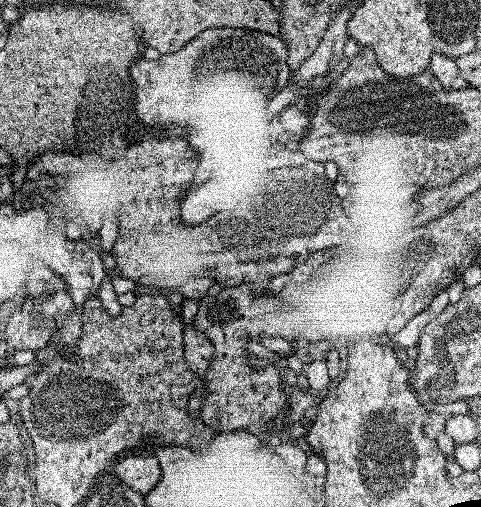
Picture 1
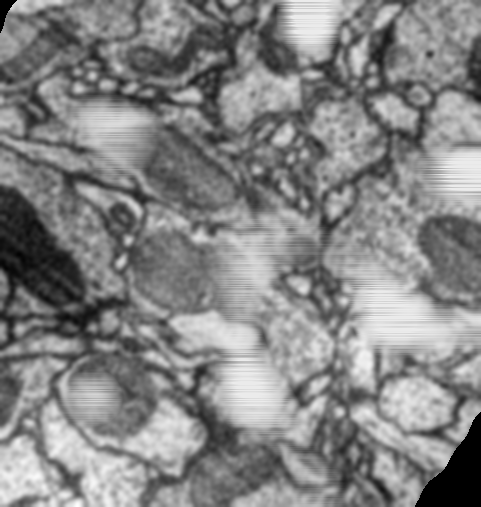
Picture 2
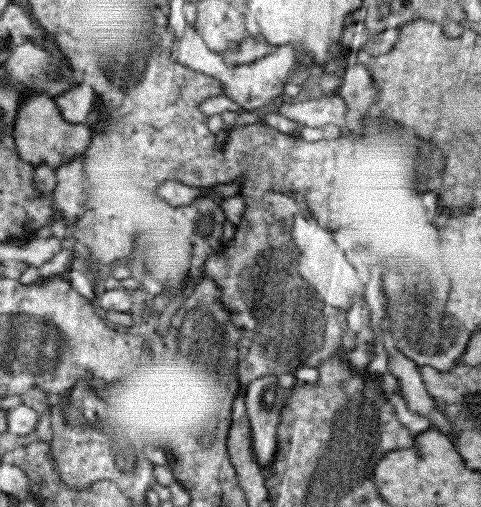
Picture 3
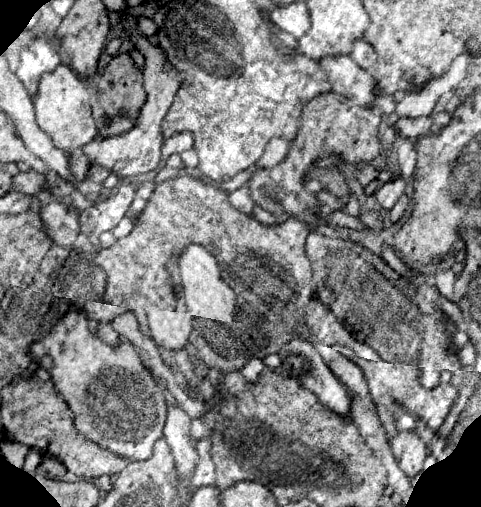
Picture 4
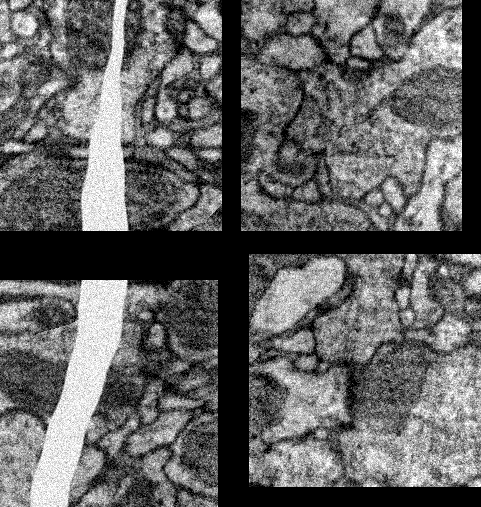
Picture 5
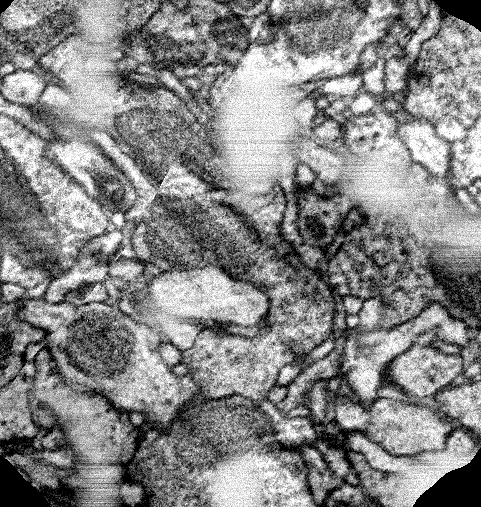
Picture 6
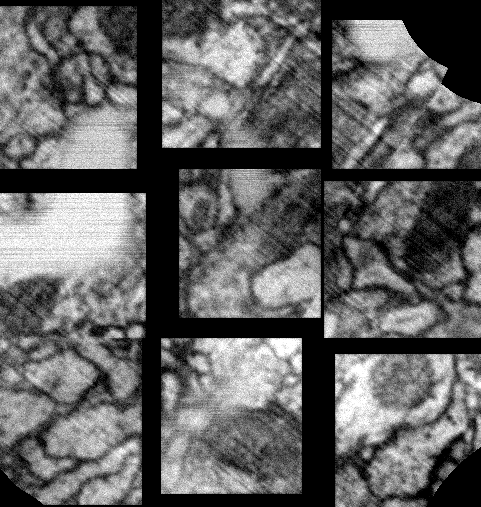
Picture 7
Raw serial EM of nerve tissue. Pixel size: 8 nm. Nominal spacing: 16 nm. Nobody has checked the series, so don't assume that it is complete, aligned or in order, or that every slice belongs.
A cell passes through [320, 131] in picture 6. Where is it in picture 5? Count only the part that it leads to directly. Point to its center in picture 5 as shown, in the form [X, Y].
[200, 107]

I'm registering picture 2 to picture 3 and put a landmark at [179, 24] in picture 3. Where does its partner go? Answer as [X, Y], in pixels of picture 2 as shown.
[450, 308]

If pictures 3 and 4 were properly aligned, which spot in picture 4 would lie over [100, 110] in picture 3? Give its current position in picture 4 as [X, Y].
[278, 39]

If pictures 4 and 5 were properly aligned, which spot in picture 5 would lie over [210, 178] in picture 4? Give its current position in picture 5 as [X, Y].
[346, 198]

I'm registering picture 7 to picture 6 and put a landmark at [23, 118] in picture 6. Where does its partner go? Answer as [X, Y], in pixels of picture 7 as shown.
[442, 128]

